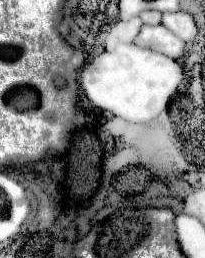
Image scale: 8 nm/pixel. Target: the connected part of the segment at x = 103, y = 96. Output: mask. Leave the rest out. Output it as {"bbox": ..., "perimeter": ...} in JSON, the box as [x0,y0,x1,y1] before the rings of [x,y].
{"bbox":[79,44,183,122],"perimeter":[[[121,44],[121,50],[103,52],[85,64],[79,76],[79,84],[85,96],[97,108],[129,122],[151,122],[179,92],[183,78],[183,68],[173,58],[139,48],[135,44]]]}

